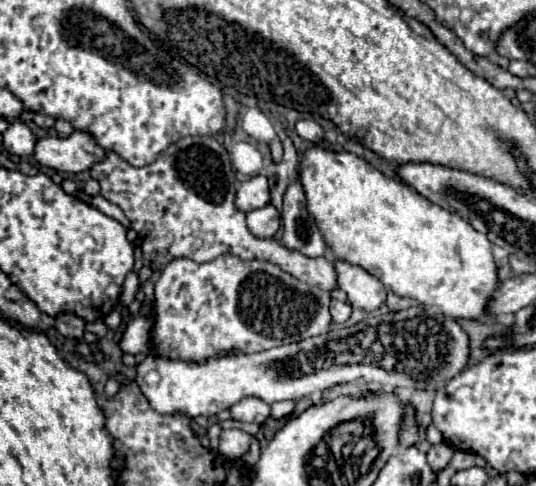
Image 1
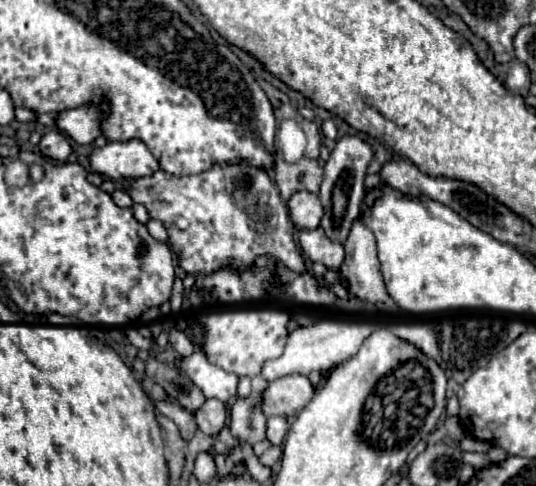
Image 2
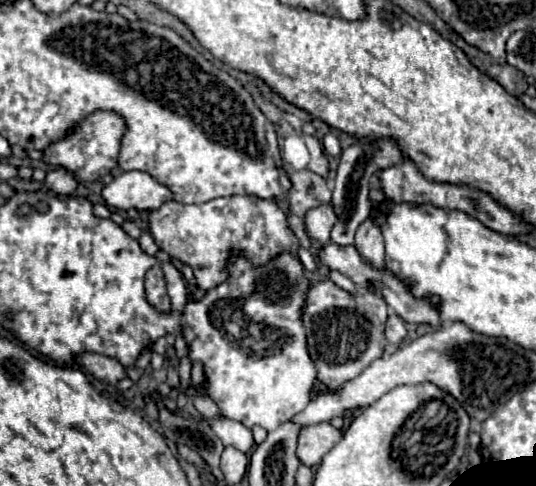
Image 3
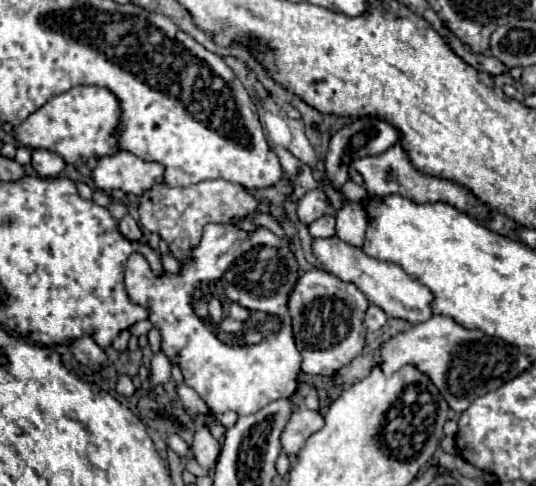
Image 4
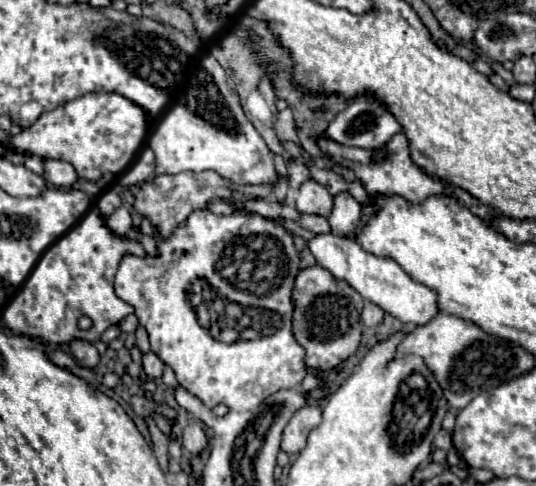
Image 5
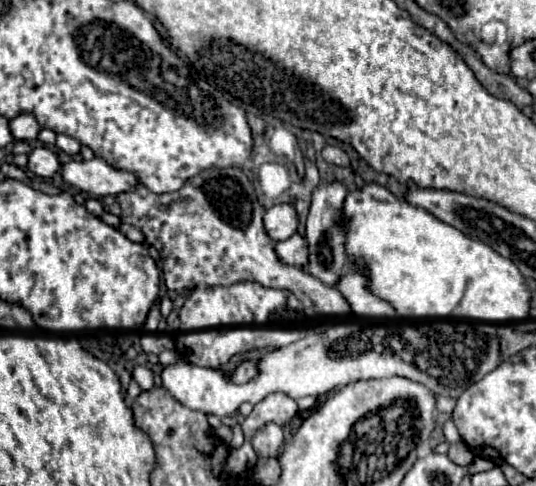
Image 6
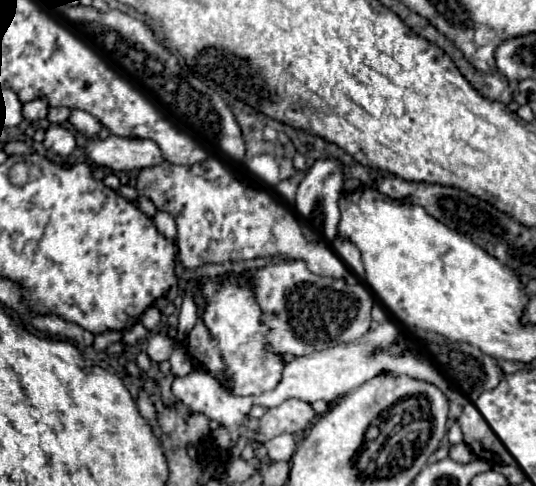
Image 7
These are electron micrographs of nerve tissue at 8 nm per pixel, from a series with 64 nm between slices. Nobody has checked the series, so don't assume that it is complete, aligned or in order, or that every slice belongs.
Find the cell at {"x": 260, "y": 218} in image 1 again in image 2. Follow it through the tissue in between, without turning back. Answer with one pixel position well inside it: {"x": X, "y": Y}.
{"x": 315, "y": 245}

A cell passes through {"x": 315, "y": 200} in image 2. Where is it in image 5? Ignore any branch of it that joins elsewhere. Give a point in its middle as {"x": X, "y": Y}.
{"x": 314, "y": 199}

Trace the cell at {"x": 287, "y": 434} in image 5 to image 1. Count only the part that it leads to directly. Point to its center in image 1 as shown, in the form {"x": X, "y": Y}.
{"x": 249, "y": 409}

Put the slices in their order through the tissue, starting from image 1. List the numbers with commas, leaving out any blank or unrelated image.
1, 6, 7, 2, 3, 4, 5

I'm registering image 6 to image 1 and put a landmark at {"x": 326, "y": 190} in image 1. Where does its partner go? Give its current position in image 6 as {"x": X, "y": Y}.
{"x": 349, "y": 219}

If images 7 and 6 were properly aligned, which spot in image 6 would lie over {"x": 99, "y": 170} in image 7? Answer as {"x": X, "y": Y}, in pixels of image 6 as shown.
{"x": 83, "y": 195}

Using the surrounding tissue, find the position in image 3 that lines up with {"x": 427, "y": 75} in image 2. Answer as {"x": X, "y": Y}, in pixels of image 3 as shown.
{"x": 426, "y": 87}

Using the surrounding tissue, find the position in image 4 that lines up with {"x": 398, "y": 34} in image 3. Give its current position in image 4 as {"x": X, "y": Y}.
{"x": 387, "y": 23}

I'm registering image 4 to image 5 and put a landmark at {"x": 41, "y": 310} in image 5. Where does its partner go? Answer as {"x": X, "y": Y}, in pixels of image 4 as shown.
{"x": 51, "y": 319}

